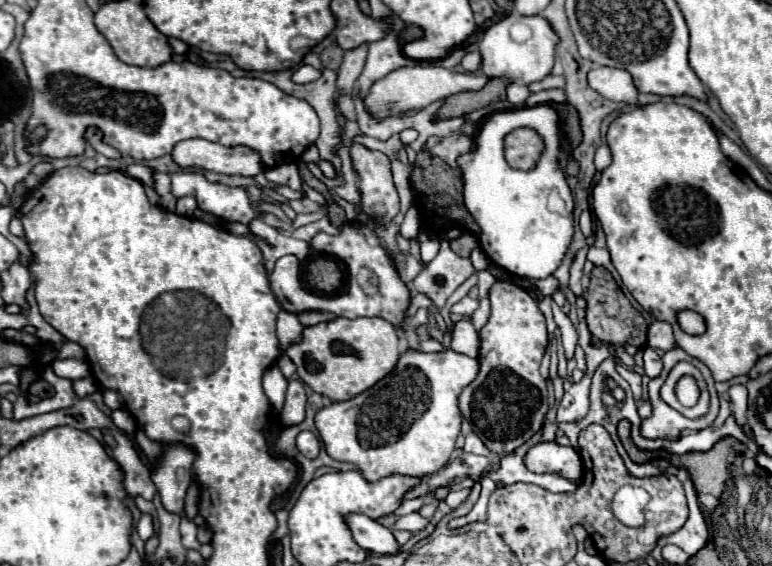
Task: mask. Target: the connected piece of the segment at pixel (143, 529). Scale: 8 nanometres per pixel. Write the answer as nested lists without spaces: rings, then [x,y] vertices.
[[[142,514],[142,518],[140,518],[140,522],[138,522],[136,530],[138,530],[138,536],[140,536],[142,540],[148,540],[150,536],[154,536],[154,526],[152,526],[152,518],[150,518],[148,514]]]

